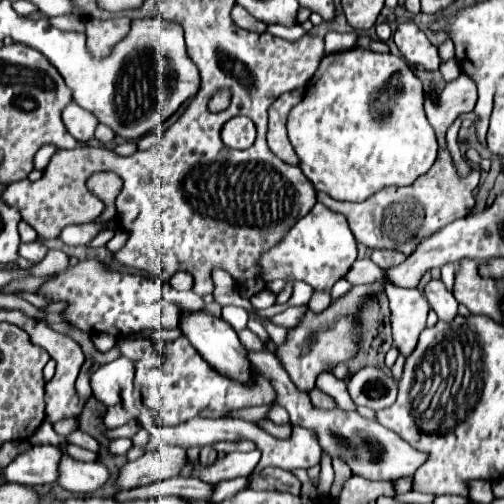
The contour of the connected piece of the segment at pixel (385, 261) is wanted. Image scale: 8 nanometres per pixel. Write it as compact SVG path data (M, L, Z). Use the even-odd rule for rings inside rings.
M376 249L372 251L370 259L380 267L380 269L388 269L392 265L398 265L406 259L404 253L398 253L398 251L386 251L386 249Z

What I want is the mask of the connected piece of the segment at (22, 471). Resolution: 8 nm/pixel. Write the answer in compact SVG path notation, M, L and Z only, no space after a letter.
M34 445L20 453L8 467L2 469L2 477L20 485L44 485L58 479L60 449L54 445Z

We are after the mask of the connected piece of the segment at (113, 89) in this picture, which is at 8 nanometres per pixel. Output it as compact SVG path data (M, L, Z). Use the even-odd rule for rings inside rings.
M134 19L130 25L130 33L114 47L112 55L100 61L90 57L88 61L82 61L78 73L74 75L74 81L78 83L68 85L74 91L74 101L80 107L88 109L100 123L108 125L118 137L126 141L136 141L138 137L156 129L200 89L200 73L186 53L182 27L178 23L168 23L162 19Z

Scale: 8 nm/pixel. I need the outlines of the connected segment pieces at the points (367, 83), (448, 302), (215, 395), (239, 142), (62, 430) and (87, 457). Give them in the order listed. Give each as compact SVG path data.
M348 49L326 55L310 79L304 97L286 119L288 139L300 159L300 169L316 191L336 201L364 201L382 187L410 185L436 161L438 143L424 113L424 89L406 61L392 53Z
M430 279L424 287L424 295L430 303L430 309L436 311L438 319L450 323L454 317L456 317L456 311L458 311L458 301L454 299L452 291L448 291L444 287L444 283L440 279Z
M180 337L168 345L168 357L164 361L160 359L152 339L120 339L116 341L116 347L122 357L130 357L130 361L134 361L136 383L140 383L142 401L154 411L158 425L180 425L192 417L218 419L232 409L270 405L276 399L276 391L270 381L254 371L252 383L244 385L212 369L186 341L186 337Z
M238 115L224 123L222 141L230 149L248 149L256 139L256 127L246 116Z
M72 417L72 419L64 419L64 421L58 421L58 423L54 425L54 431L56 431L58 435L66 437L66 435L74 433L78 427L80 427L80 417Z
M68 445L68 453L74 457L74 459L78 459L78 461L96 461L98 459L98 453L94 453L94 451L86 451L86 449L82 449L82 447L76 447L76 445Z

